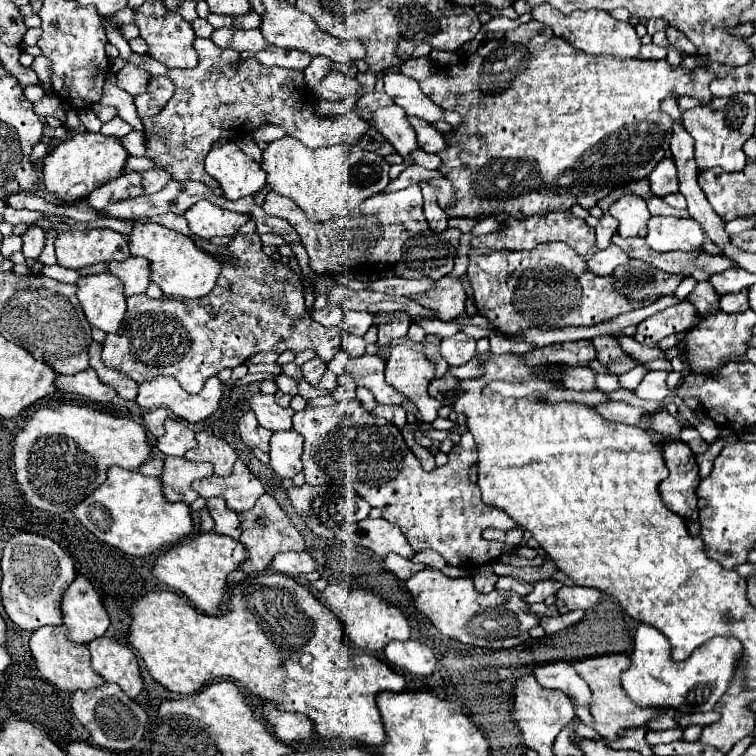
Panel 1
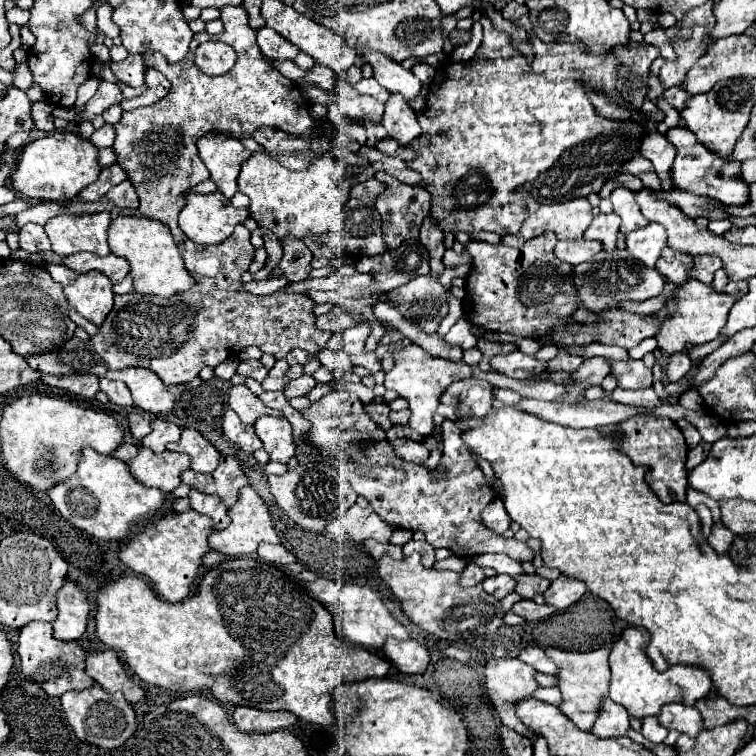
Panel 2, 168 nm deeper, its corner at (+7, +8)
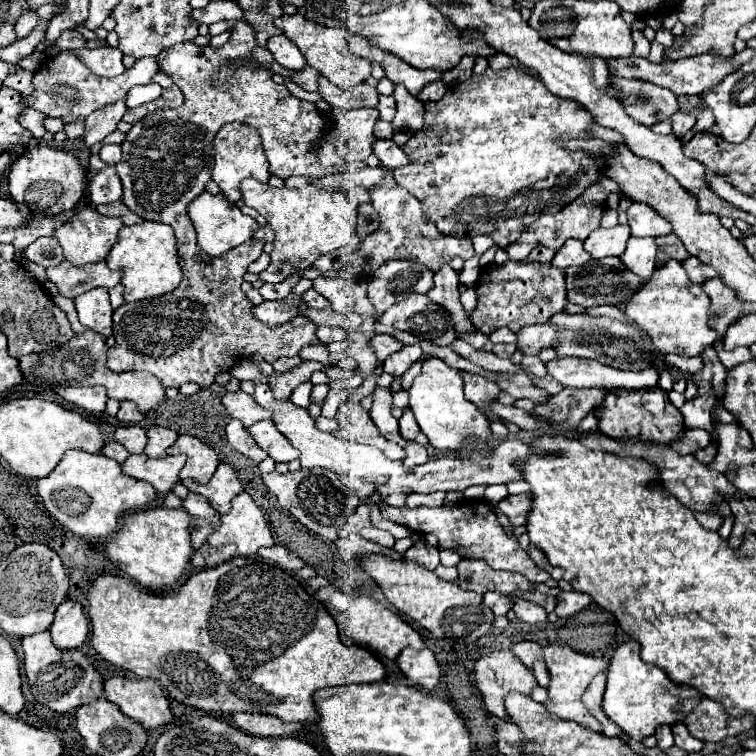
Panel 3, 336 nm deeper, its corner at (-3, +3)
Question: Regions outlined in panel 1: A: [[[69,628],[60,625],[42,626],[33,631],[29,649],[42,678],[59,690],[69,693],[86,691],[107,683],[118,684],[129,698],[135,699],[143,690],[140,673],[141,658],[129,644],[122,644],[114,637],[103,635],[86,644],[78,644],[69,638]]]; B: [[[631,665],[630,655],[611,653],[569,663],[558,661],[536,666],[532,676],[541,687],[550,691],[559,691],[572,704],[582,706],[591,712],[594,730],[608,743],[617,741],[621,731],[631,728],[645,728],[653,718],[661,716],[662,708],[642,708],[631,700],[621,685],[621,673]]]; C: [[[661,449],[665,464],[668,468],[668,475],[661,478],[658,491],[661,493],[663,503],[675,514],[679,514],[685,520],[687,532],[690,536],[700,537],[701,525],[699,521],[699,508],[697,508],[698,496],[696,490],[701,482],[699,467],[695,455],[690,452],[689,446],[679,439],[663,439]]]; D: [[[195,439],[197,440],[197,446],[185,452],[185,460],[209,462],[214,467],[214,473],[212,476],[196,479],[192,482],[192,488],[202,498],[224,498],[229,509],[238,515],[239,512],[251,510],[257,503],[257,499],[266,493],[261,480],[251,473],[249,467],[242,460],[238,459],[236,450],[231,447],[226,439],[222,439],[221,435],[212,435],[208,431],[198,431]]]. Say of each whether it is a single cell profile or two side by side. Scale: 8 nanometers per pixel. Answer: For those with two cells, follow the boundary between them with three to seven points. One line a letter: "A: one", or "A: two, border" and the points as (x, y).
A: two, border (86, 645), (90, 656), (90, 666), (105, 681)
B: two, border (573, 663), (572, 665), (578, 675), (591, 692), (588, 708)
C: one
D: two, border (238, 459), (233, 464), (232, 471), (228, 475), (221, 476), (213, 473)

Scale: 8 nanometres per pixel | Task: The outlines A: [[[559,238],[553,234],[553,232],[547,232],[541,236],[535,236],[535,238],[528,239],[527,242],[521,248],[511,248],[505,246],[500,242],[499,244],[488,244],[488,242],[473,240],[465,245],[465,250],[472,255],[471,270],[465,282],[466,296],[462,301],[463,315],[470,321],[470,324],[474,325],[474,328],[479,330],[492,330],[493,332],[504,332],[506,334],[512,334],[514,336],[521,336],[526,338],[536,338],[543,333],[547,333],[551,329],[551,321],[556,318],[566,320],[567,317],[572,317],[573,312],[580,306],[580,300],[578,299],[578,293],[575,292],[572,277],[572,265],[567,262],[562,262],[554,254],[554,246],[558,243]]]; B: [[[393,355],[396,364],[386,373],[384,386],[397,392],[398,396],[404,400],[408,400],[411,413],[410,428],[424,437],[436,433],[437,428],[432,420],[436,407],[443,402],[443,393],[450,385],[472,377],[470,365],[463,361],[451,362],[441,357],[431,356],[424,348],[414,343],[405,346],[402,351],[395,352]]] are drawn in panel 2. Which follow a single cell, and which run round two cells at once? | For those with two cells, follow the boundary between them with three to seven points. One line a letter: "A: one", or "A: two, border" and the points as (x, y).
A: one
B: one

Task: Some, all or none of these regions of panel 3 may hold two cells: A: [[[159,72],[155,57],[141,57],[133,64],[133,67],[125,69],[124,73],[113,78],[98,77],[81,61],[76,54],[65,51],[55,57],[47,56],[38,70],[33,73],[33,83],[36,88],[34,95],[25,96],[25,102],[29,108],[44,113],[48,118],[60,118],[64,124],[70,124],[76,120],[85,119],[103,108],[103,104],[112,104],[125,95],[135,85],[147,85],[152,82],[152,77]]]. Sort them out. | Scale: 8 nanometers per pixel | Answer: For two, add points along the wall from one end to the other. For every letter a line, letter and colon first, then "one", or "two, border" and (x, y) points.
A: one

